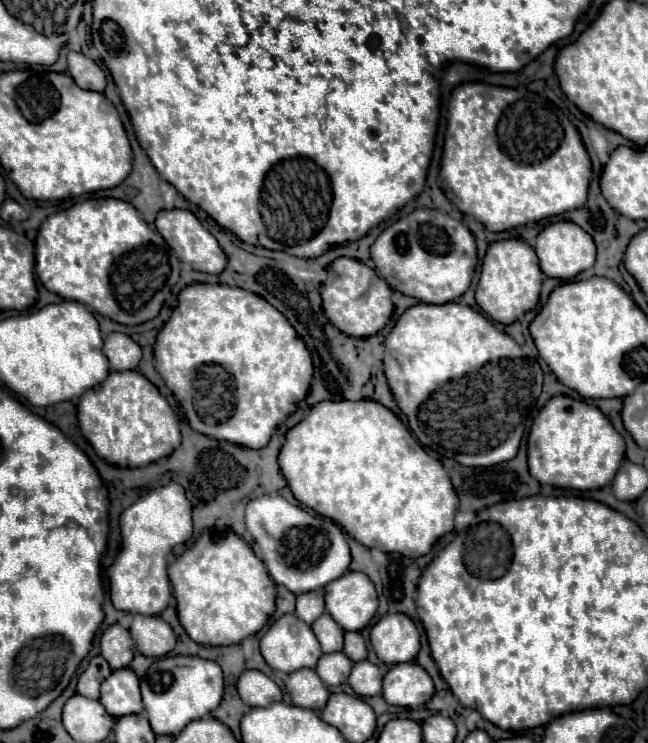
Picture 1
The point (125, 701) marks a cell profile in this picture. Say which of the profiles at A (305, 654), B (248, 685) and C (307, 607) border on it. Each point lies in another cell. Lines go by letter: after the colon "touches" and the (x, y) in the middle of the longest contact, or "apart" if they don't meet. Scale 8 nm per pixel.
A: apart
B: apart
C: apart

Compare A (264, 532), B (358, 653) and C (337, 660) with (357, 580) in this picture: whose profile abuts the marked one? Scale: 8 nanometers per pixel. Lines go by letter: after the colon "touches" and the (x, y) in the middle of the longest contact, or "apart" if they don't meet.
A: touches (335, 578)
B: touches (352, 630)
C: apart

